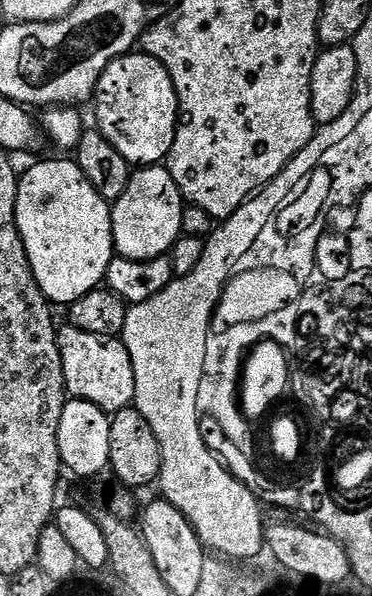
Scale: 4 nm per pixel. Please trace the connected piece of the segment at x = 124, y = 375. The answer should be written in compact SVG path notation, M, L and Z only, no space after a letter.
M63 326L57 329L57 347L67 395L96 404L109 414L129 409L135 398L135 369L126 346L119 339L100 339L75 326Z

